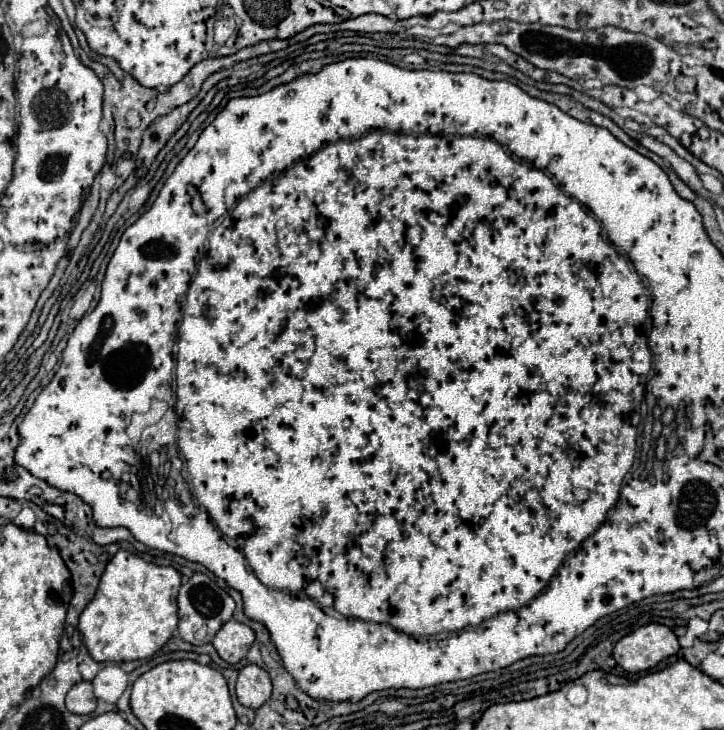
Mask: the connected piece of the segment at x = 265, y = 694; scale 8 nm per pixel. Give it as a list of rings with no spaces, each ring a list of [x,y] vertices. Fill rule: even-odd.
[[[248,664],[240,670],[236,682],[236,696],[242,706],[258,710],[272,694],[270,676],[256,664]]]

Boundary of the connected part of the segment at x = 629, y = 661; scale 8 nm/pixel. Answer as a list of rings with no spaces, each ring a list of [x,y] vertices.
[[[646,624],[624,636],[616,646],[612,658],[622,670],[638,674],[656,668],[662,660],[680,652],[676,634],[662,624]]]

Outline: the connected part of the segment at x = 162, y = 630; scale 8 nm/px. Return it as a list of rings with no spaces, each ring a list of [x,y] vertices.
[[[120,550],[106,566],[94,600],[80,614],[78,630],[88,654],[96,662],[142,660],[158,652],[178,626],[176,596],[180,574],[172,566],[148,564]]]

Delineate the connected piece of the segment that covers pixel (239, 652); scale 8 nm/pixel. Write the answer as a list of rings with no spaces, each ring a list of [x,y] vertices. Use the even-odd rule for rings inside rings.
[[[228,620],[214,636],[212,646],[216,648],[218,656],[224,662],[236,666],[248,654],[252,642],[254,642],[252,628],[248,628],[246,624],[240,624],[238,620]]]

